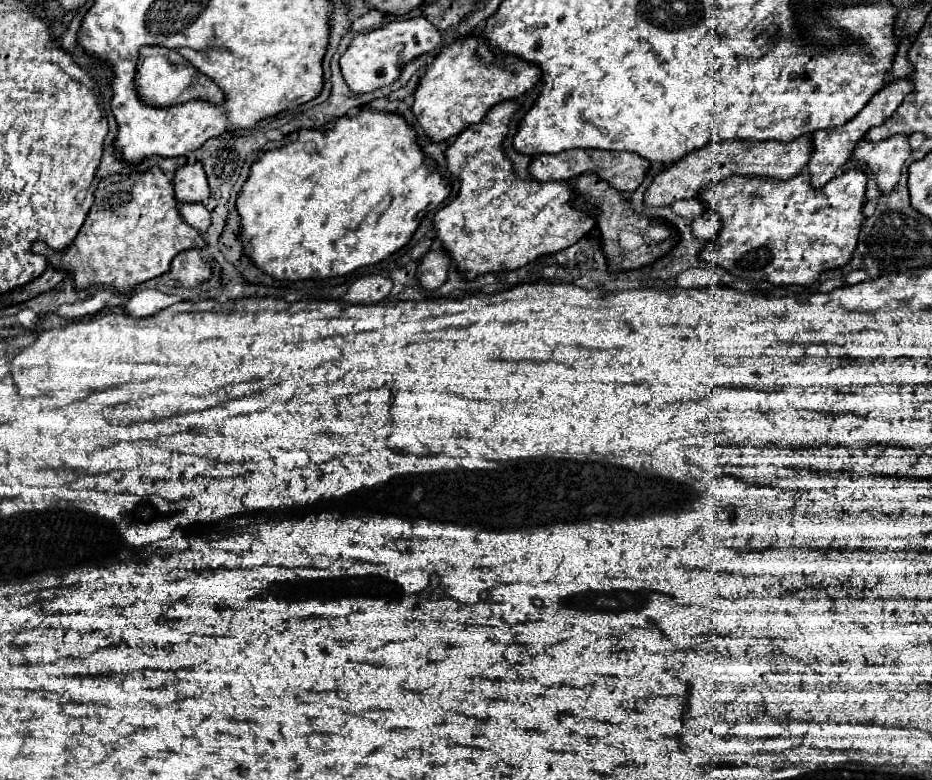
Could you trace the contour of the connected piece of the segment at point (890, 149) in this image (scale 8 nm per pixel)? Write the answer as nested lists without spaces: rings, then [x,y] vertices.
[[[894,135],[878,143],[860,141],[854,149],[852,159],[864,165],[866,171],[872,171],[876,187],[880,189],[882,195],[888,195],[896,187],[902,173],[902,165],[908,159],[908,155],[910,155],[908,137]]]

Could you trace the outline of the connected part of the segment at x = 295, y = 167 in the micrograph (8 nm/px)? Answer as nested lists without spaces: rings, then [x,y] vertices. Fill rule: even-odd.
[[[364,109],[356,117],[342,117],[326,123],[322,129],[302,129],[298,139],[286,147],[266,151],[262,157],[250,167],[250,177],[246,179],[244,187],[236,199],[236,211],[240,217],[240,239],[244,245],[244,253],[248,259],[266,275],[278,281],[306,281],[306,279],[328,279],[328,277],[342,277],[352,273],[358,267],[380,263],[382,259],[390,257],[394,251],[404,247],[414,231],[418,229],[420,221],[426,213],[434,211],[450,193],[450,185],[440,177],[440,173],[430,165],[430,159],[420,151],[416,145],[416,131],[400,117],[390,113],[378,113]]]

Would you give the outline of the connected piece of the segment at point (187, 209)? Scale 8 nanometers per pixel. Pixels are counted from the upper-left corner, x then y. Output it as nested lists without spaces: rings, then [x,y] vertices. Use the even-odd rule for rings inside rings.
[[[186,203],[186,205],[178,205],[178,211],[182,215],[182,219],[192,225],[194,229],[198,229],[200,233],[204,233],[210,227],[210,213],[204,207],[204,203]]]

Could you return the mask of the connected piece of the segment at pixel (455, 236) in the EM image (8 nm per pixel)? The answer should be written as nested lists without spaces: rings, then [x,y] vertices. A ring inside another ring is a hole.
[[[504,101],[494,105],[486,115],[484,121],[468,125],[456,141],[446,149],[446,165],[454,179],[460,183],[460,191],[454,201],[450,201],[446,207],[438,211],[434,217],[434,229],[436,239],[442,243],[442,249],[450,255],[458,271],[468,279],[476,279],[484,273],[494,271],[512,271],[518,267],[524,267],[526,263],[536,261],[542,255],[558,253],[570,245],[574,245],[578,239],[588,235],[594,227],[592,215],[578,211],[570,205],[572,199],[572,185],[568,181],[548,181],[538,183],[532,179],[520,179],[516,177],[512,163],[502,153],[502,141],[508,133],[508,121],[512,113],[518,109],[516,103]]]

